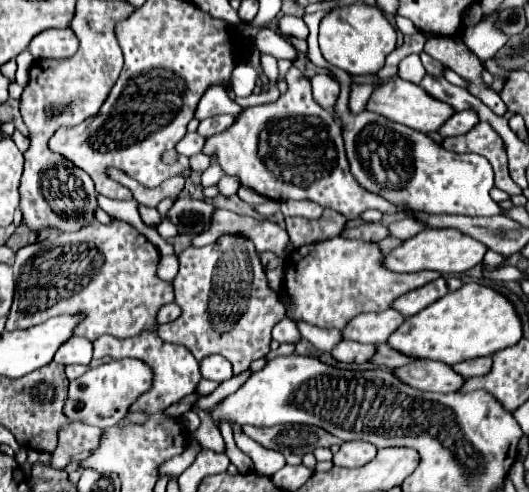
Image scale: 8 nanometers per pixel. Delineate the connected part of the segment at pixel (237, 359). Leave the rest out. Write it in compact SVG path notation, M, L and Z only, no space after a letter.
M224 235L210 247L182 251L178 257L180 269L172 285L182 315L162 325L158 337L184 345L196 359L214 353L224 355L232 363L234 375L244 373L252 361L270 351L272 327L286 315L284 305L268 287L252 241L238 235Z

